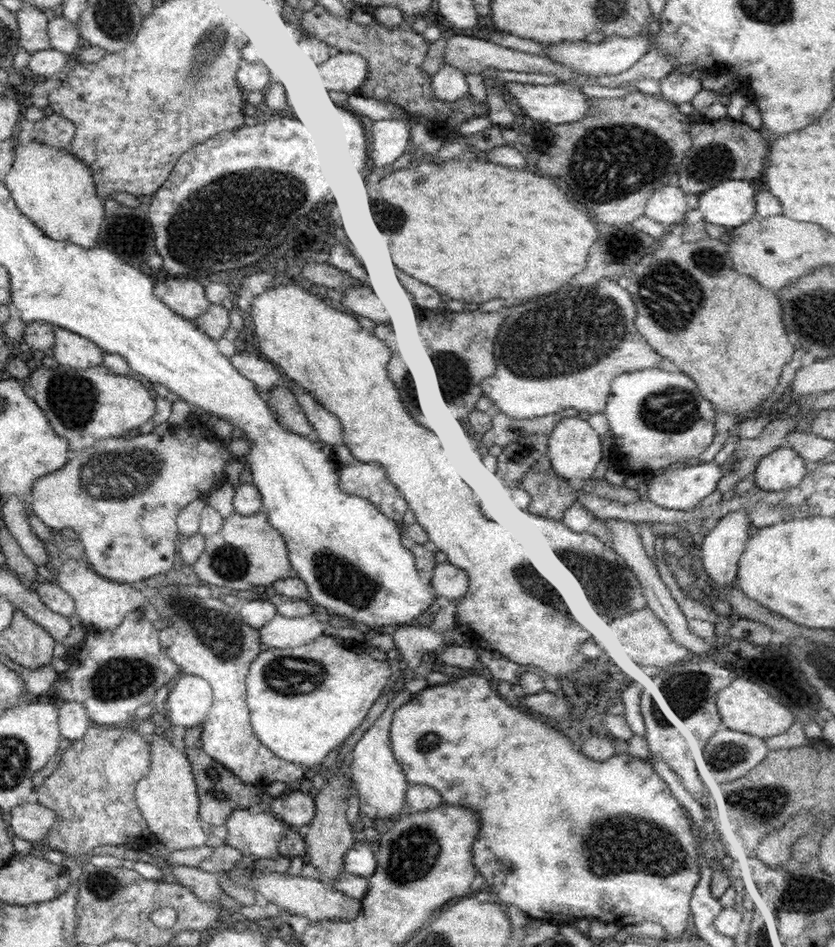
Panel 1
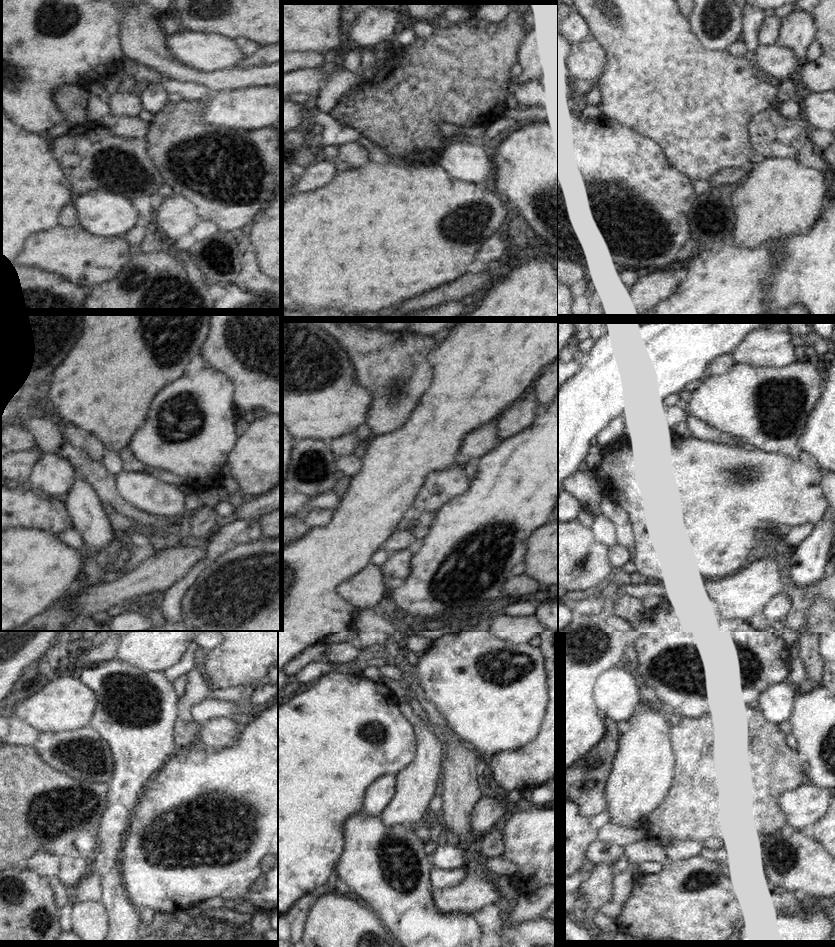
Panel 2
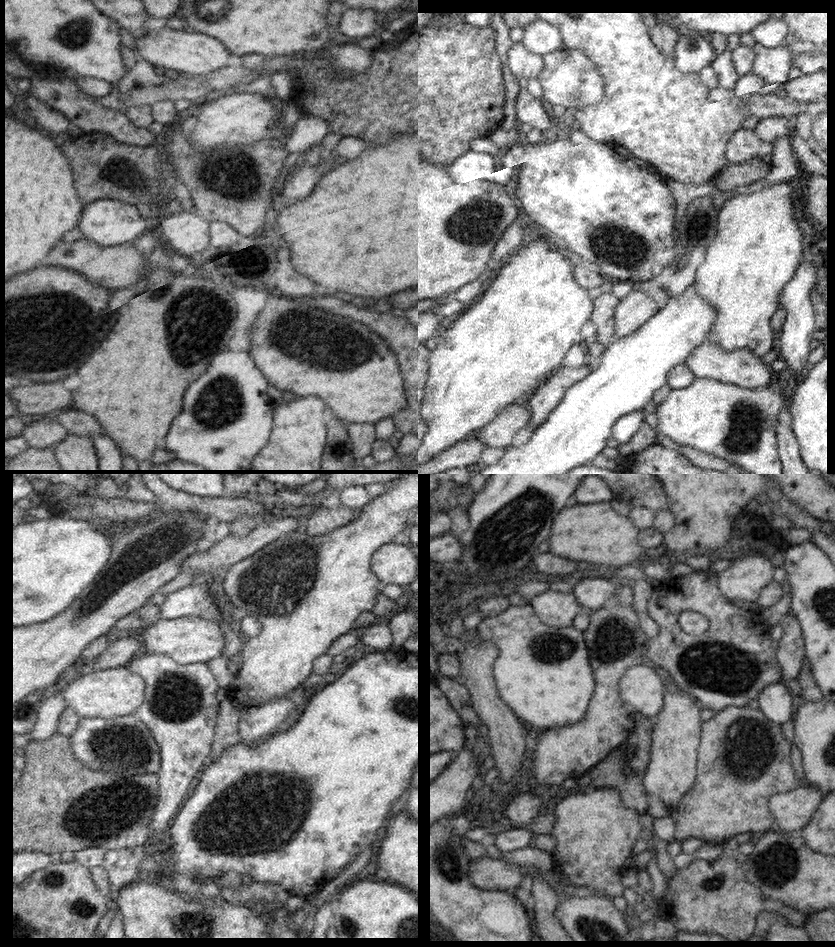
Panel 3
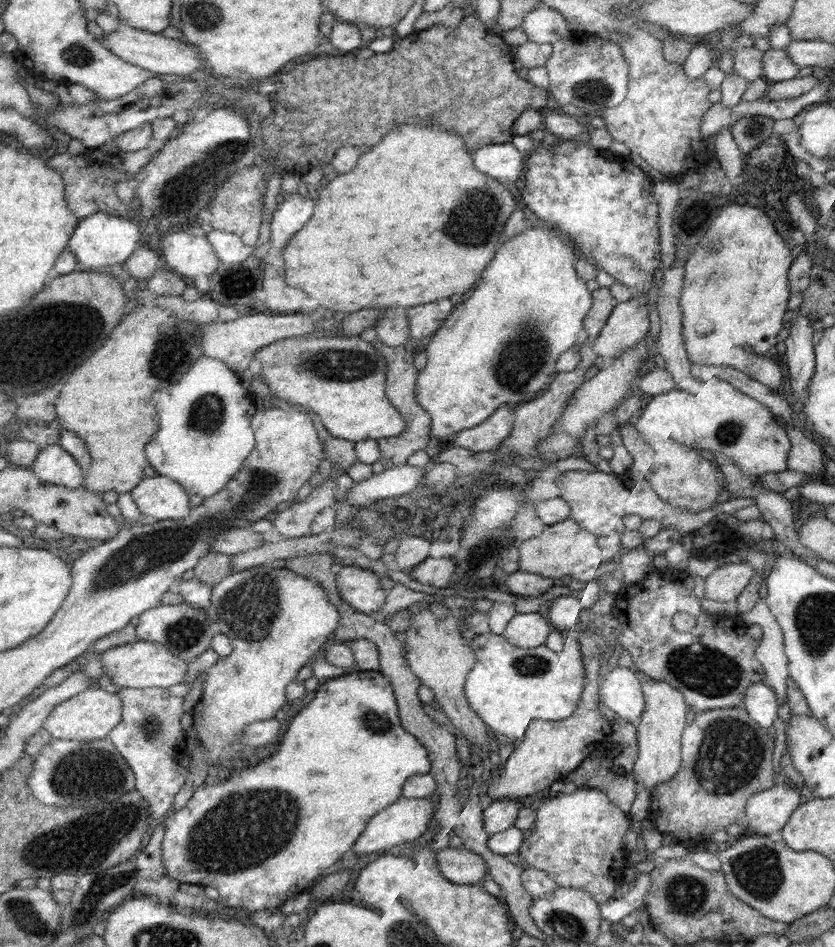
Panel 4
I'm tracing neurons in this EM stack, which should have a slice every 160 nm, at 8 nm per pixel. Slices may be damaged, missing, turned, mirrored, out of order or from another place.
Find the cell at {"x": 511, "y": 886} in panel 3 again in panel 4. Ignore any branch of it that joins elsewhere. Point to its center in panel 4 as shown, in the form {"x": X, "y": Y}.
{"x": 460, "y": 866}

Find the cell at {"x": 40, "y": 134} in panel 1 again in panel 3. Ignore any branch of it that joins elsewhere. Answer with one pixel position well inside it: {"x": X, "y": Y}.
{"x": 744, "y": 146}

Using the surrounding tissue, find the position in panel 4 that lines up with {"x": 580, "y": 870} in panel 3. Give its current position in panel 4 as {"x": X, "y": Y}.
{"x": 565, "y": 870}

